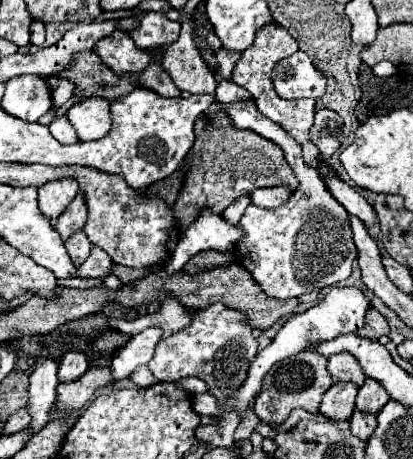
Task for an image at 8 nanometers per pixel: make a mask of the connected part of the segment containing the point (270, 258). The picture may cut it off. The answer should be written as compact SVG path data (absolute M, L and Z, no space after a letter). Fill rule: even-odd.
M254 99L248 103L238 101L238 105L220 107L234 127L250 129L280 145L288 165L300 181L300 187L284 205L276 209L260 209L256 205L250 205L244 211L240 227L246 235L236 245L236 261L250 271L252 279L262 287L266 295L276 299L300 297L304 293L320 291L328 285L348 279L352 263L356 259L356 245L352 241L348 211L342 205L338 205L338 201L334 201L318 171L314 171L314 167L308 167L302 161L300 145L290 135L286 135L282 127L258 113Z

